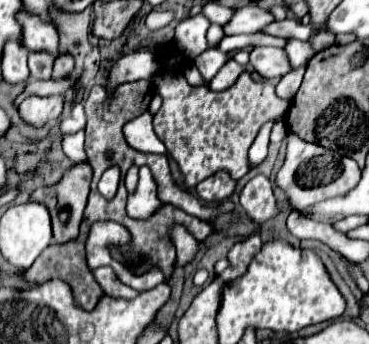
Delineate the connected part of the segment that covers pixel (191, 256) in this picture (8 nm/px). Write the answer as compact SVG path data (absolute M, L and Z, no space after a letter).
M182 225L174 227L170 231L170 237L172 237L172 241L176 245L176 251L178 251L176 253L176 269L182 269L182 267L186 267L188 263L192 263L196 259L198 251L200 251L198 241Z

